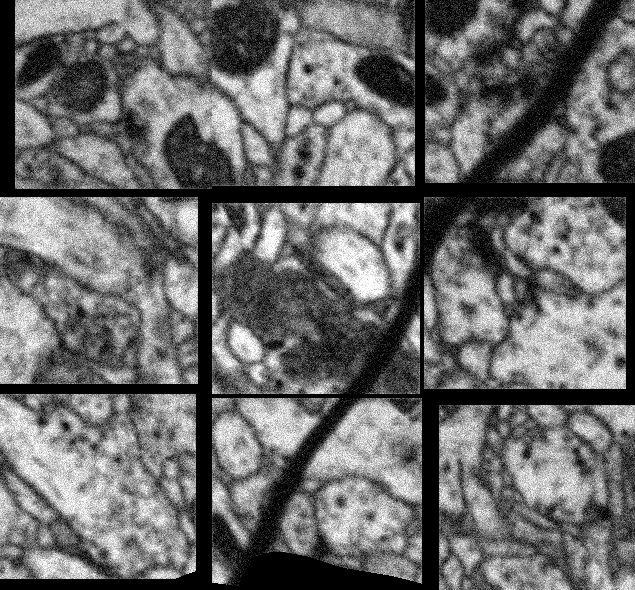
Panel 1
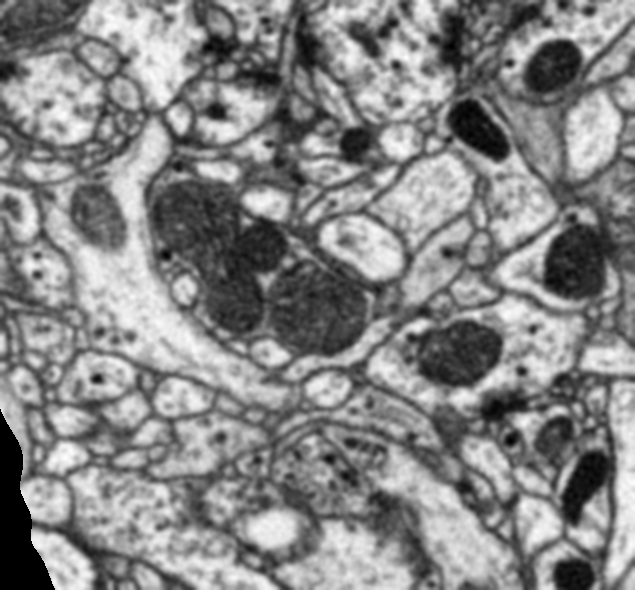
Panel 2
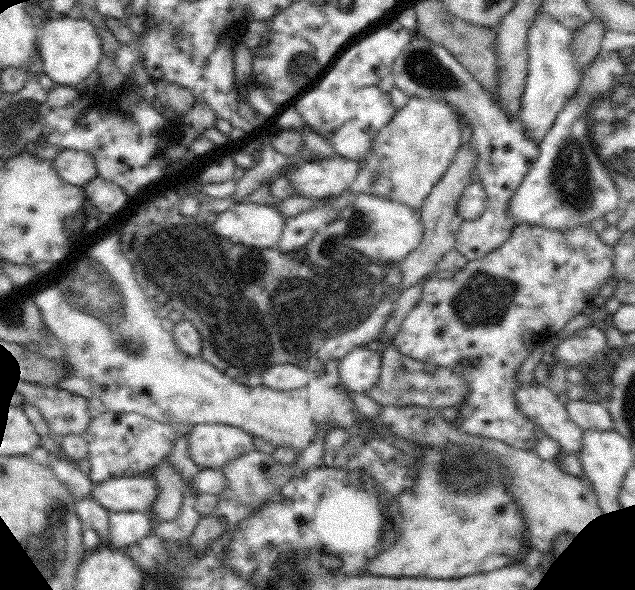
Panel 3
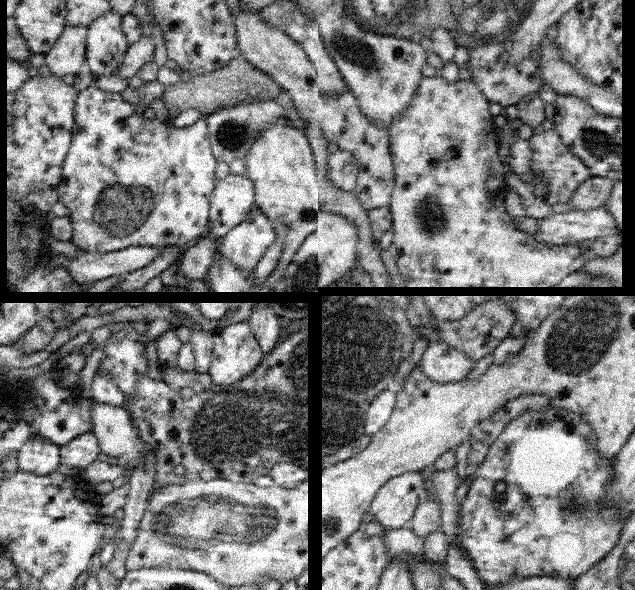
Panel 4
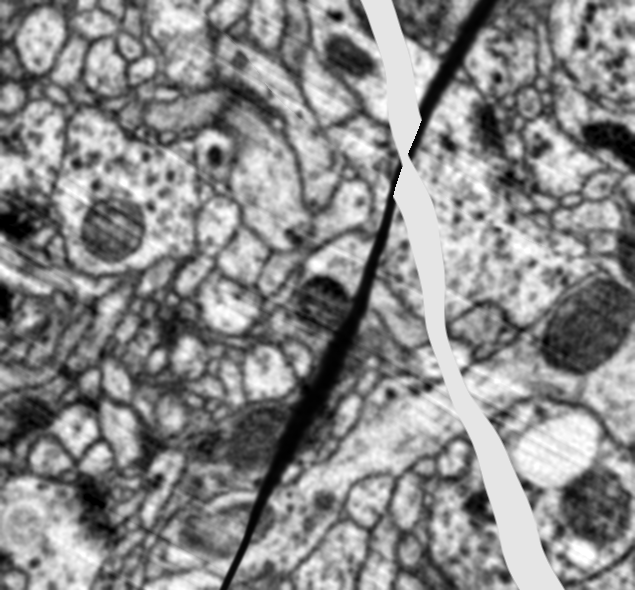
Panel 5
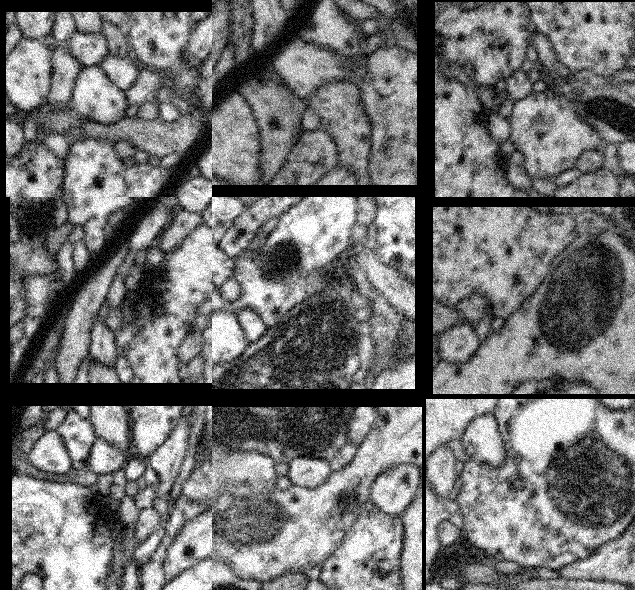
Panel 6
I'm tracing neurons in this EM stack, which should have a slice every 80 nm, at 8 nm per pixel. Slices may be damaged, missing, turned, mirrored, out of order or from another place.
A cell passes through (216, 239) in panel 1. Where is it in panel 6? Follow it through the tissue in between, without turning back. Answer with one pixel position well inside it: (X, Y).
(455, 231)

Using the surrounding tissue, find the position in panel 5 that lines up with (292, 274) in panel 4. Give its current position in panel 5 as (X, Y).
(299, 301)

